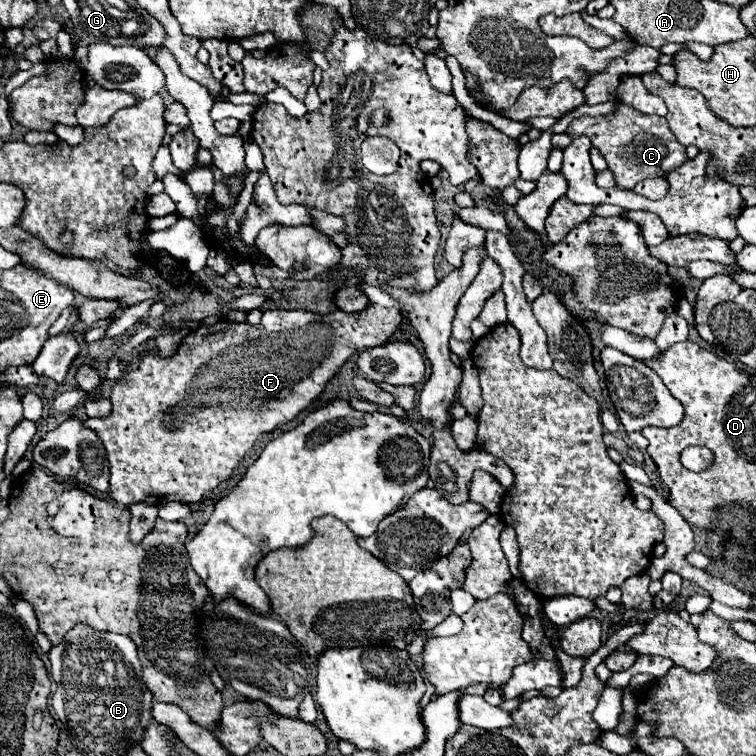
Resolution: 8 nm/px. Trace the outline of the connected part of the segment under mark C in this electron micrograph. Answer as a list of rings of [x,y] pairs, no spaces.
[[[616,101],[616,111],[610,115],[582,115],[574,119],[566,133],[572,139],[586,135],[592,141],[592,145],[606,159],[608,169],[614,173],[616,185],[620,189],[634,189],[636,183],[648,177],[666,177],[668,171],[678,169],[688,161],[686,149],[676,141],[676,135],[668,129],[664,117],[636,113],[636,109],[624,105],[622,101]]]

